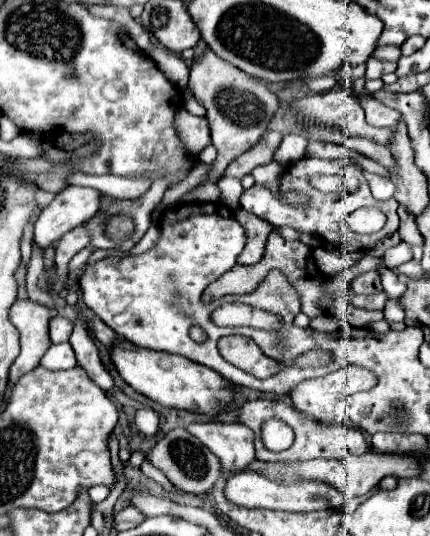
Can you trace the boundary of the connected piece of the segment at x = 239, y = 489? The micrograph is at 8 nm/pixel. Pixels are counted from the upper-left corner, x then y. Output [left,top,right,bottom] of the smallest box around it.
[224,472,344,512]

